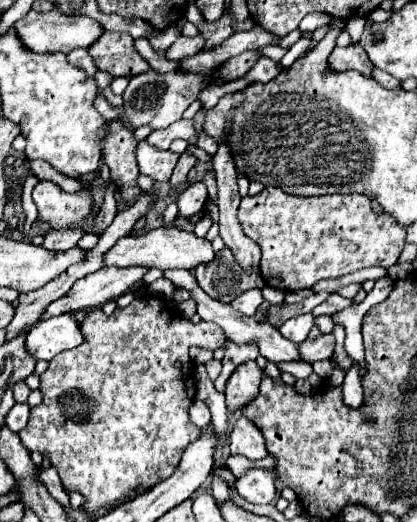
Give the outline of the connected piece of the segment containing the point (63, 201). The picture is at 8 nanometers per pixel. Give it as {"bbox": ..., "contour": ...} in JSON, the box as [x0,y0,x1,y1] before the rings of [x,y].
{"bbox":[33,180,91,230],"contour":[[[39,180],[33,188],[33,200],[39,210],[39,220],[55,230],[65,230],[71,224],[83,222],[91,212],[91,196],[85,182],[81,192],[67,194],[57,184]]]}

